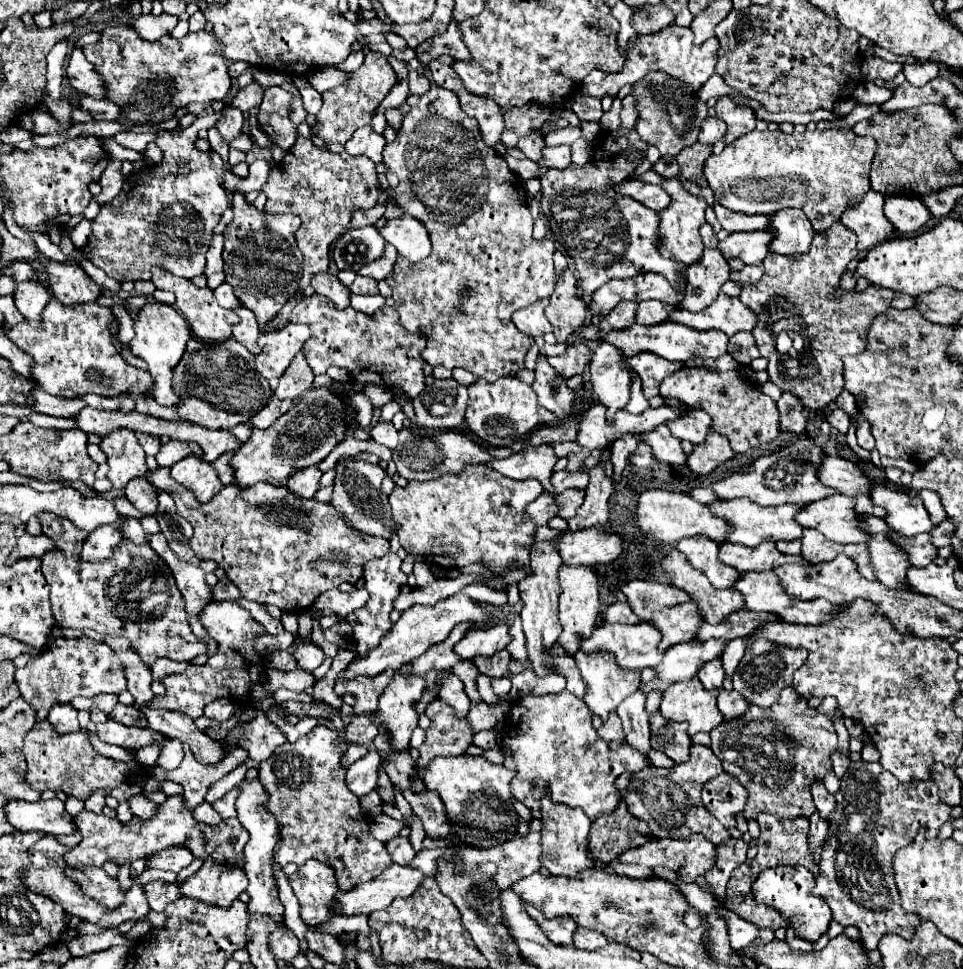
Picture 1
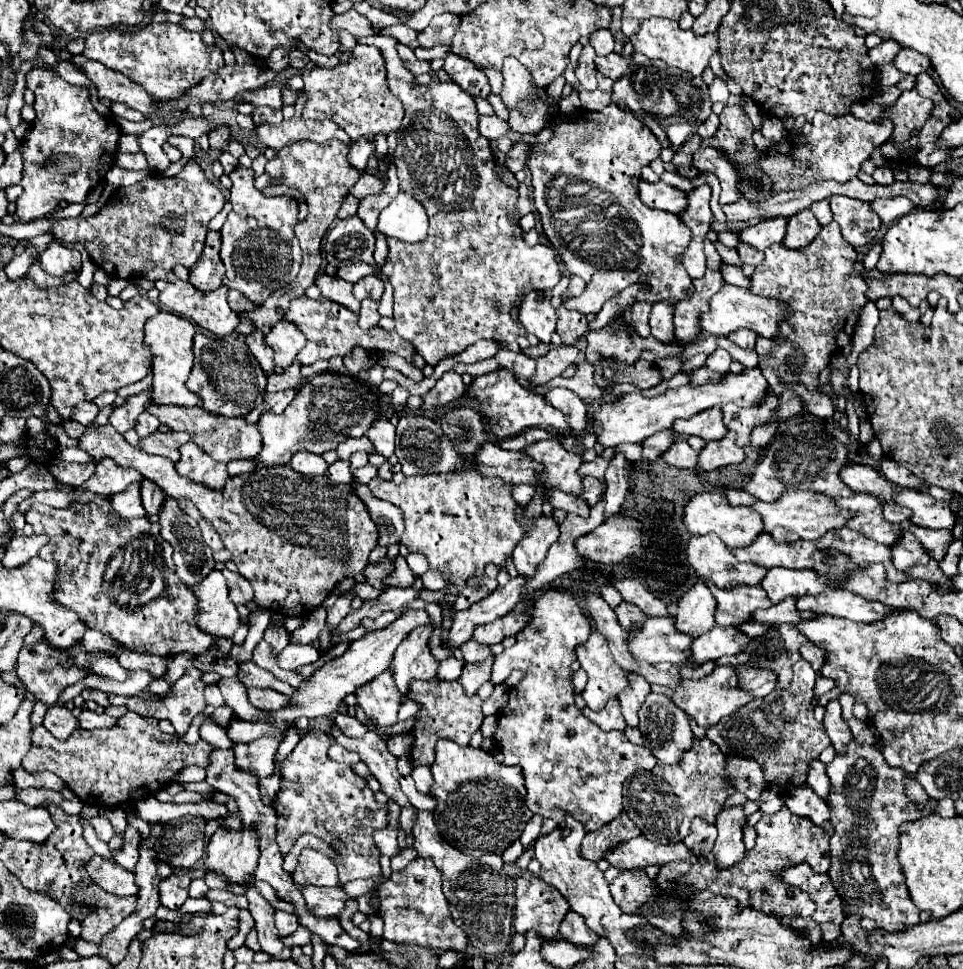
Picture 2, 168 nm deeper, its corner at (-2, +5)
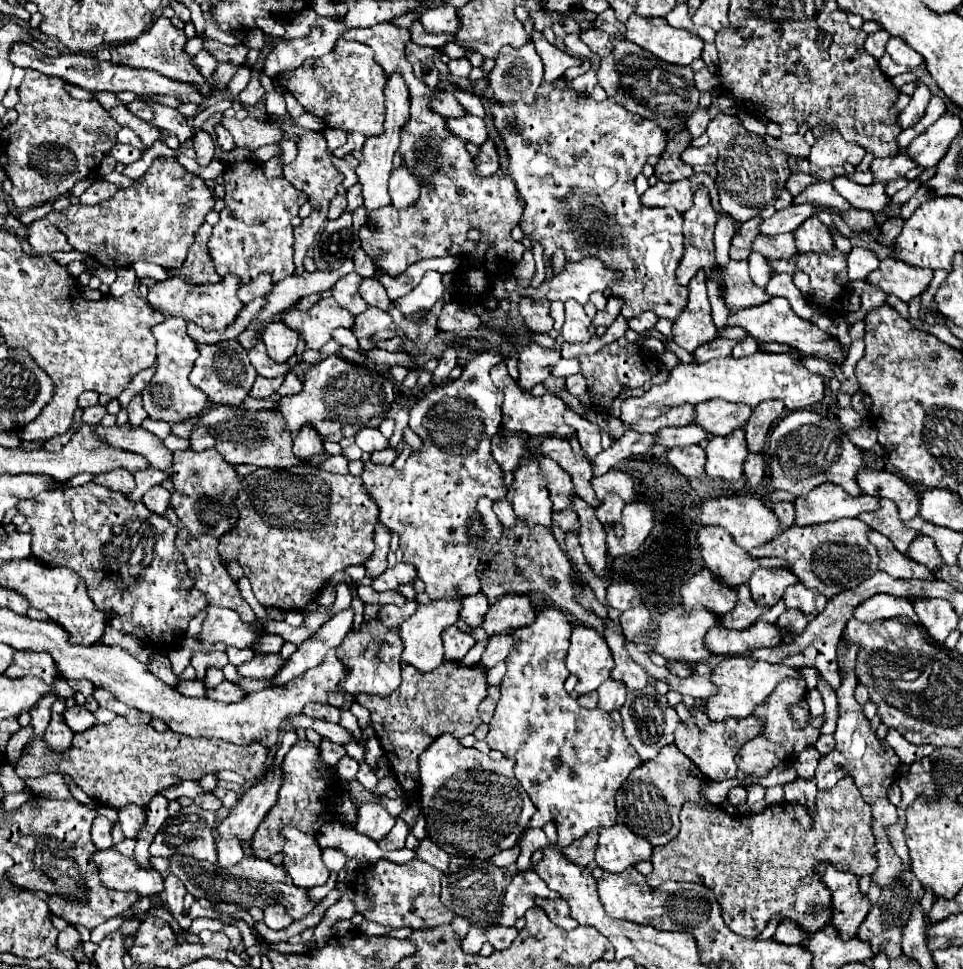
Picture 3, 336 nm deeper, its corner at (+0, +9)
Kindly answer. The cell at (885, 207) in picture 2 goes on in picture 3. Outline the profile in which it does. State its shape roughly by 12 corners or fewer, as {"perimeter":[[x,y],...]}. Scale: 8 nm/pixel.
{"perimeter":[[846,176],[832,186],[858,210],[886,212],[884,182],[860,186]]}

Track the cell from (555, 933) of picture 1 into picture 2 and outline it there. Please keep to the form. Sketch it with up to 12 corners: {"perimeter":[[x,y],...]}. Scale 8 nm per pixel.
{"perimeter":[[530,870],[516,878],[514,930],[558,934],[570,904]]}

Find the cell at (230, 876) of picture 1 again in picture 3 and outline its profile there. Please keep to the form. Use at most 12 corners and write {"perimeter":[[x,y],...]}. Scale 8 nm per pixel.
{"perimeter":[[282,770],[246,790],[216,834],[250,844],[276,802]]}

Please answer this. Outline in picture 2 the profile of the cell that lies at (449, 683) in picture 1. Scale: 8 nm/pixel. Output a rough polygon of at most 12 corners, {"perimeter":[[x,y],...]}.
{"perimeter":[[478,662],[466,664],[460,676],[460,684],[466,694],[490,680],[492,664]]}

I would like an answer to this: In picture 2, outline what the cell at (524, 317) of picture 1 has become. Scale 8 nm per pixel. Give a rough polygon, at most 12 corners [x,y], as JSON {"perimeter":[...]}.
{"perimeter":[[550,290],[530,292],[520,322],[540,342],[550,344],[556,312]]}

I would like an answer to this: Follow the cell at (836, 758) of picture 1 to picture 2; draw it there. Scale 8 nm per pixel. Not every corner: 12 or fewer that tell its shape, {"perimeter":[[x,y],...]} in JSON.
{"perimeter":[[840,702],[826,704],[824,728],[832,746],[844,754],[852,732],[842,718]]}

